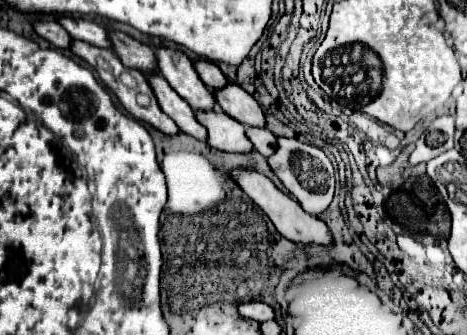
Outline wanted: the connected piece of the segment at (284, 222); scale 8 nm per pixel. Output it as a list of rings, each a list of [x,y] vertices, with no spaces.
[[[232,170],[230,174],[238,182],[238,186],[264,210],[264,214],[272,220],[272,224],[276,226],[276,230],[284,238],[288,238],[296,244],[318,244],[318,246],[332,246],[334,244],[330,228],[318,216],[312,216],[312,214],[304,212],[302,206],[292,196],[280,192],[264,174],[258,174],[254,170]]]

